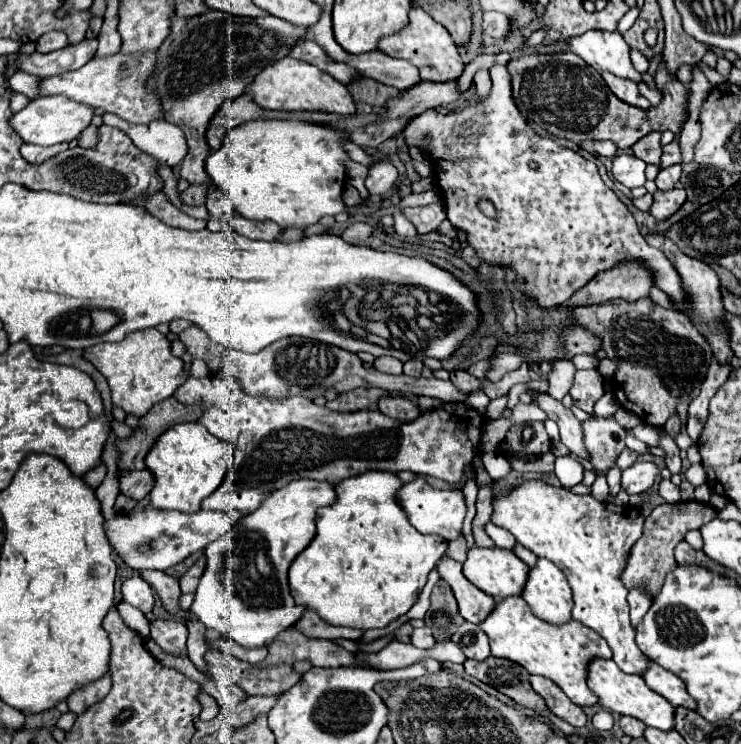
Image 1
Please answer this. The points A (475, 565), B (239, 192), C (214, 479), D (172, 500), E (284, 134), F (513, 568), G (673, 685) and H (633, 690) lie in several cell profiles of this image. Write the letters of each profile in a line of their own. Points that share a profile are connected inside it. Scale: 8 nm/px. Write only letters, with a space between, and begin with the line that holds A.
A F
B E
C D
G
H

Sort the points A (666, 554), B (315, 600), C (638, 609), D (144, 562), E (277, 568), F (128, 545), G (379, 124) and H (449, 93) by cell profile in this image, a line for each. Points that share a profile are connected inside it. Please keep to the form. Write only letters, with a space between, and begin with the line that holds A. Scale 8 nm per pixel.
A
B
C
D F
E
G H

